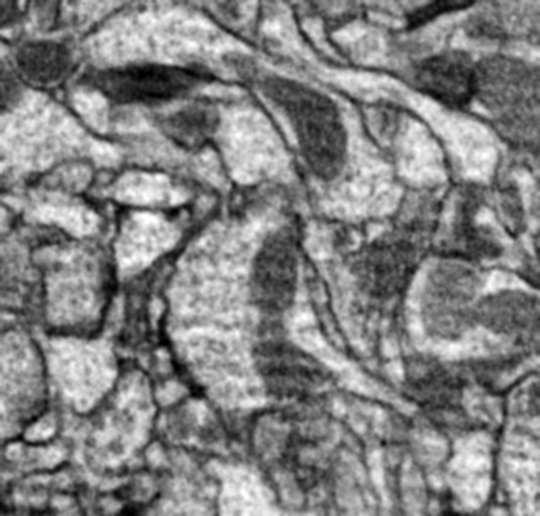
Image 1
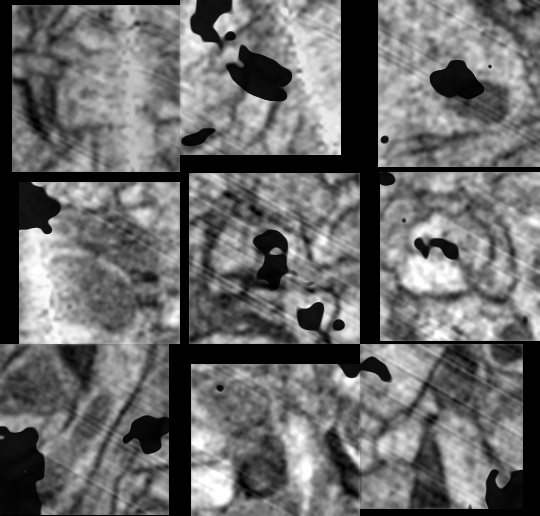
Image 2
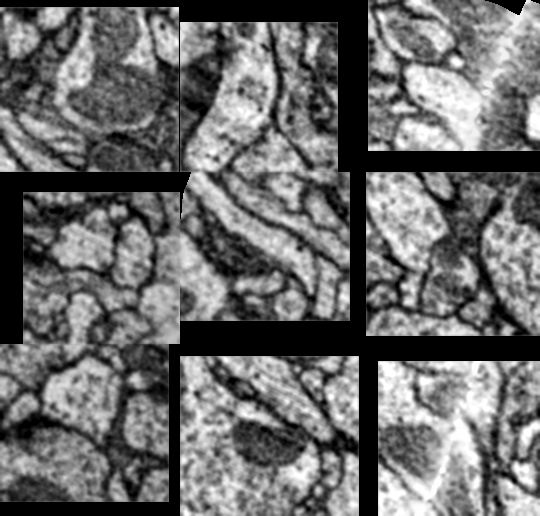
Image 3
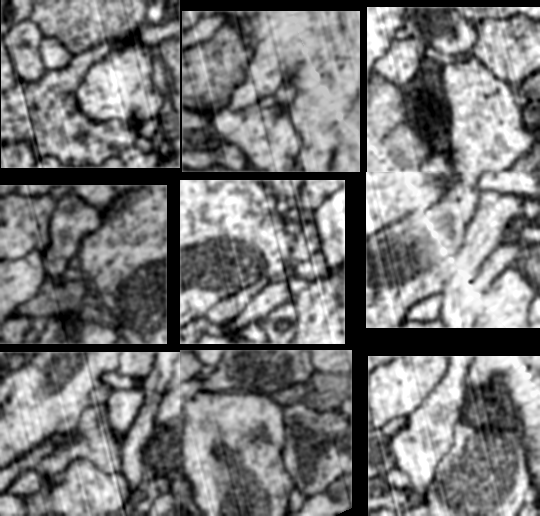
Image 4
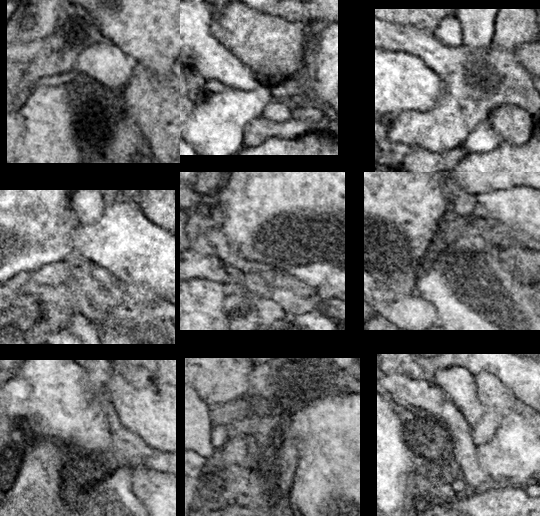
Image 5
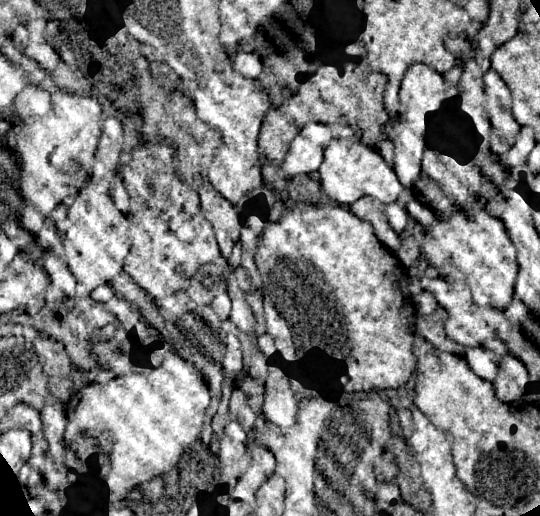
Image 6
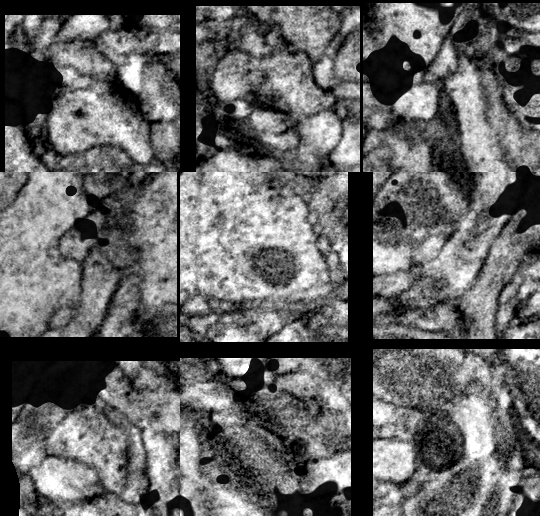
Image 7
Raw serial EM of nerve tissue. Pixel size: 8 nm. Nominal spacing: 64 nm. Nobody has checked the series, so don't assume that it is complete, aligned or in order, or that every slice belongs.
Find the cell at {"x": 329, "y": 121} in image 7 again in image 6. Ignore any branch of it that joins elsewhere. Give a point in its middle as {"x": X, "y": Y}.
{"x": 349, "y": 171}

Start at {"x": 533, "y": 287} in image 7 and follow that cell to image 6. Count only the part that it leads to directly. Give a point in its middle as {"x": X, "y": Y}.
{"x": 97, "y": 240}

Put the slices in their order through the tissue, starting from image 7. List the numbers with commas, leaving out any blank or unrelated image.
7, 2, 3, 1, 4, 5, 6

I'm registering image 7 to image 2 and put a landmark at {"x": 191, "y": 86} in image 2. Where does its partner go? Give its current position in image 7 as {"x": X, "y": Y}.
{"x": 29, "y": 279}

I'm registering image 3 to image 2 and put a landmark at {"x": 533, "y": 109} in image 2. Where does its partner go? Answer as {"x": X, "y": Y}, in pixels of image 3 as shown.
{"x": 331, "y": 458}

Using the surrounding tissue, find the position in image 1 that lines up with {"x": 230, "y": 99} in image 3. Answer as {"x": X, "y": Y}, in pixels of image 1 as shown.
{"x": 157, "y": 50}

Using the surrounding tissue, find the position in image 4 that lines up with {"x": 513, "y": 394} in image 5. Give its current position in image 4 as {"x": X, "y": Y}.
{"x": 70, "y": 430}

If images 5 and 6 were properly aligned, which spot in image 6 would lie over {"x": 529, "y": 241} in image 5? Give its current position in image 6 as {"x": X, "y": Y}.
{"x": 403, "y": 476}

